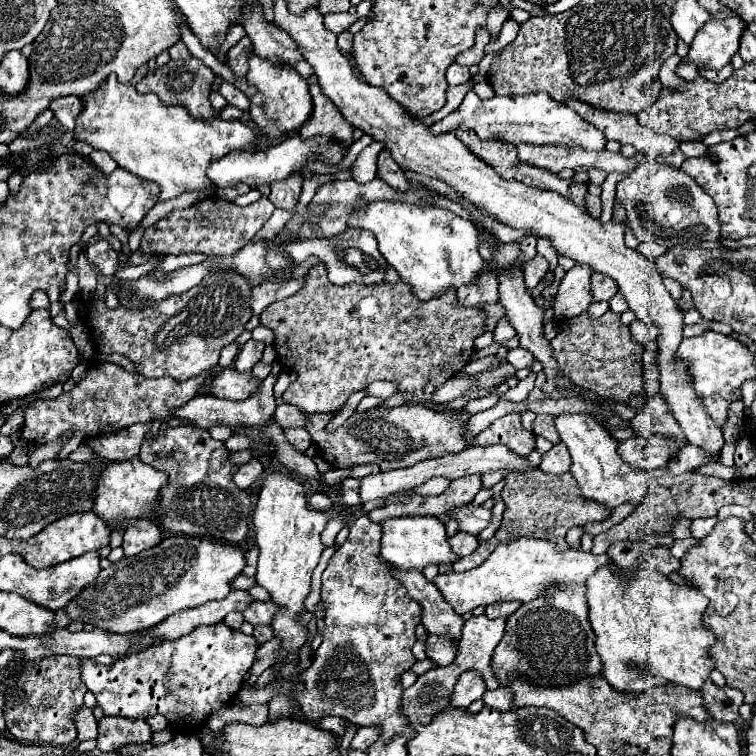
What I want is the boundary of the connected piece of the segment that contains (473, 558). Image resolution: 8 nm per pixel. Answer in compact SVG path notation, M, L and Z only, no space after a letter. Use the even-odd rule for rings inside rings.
M533 469L525 473L509 473L505 481L507 481L507 485L503 487L505 513L503 513L500 528L489 541L479 541L477 545L479 549L473 555L459 557L457 563L453 563L453 571L467 571L477 567L479 563L485 561L485 557L491 555L491 551L499 543L508 543L516 537L553 539L557 547L561 547L565 533L571 527L579 527L589 521L605 521L611 515L611 511L607 507L601 507L601 503L593 503L591 499L581 499L581 493L577 491L577 481L569 473L549 475L549 473L543 473L541 469Z

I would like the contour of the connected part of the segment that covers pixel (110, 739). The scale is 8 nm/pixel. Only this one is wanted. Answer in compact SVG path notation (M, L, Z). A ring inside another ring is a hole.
M105 715L97 723L97 747L99 751L119 751L131 743L149 743L151 727L143 719L125 719L125 717L109 717Z

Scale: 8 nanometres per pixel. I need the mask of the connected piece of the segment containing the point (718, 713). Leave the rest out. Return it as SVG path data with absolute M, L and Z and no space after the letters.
M705 679L705 687L701 687L705 709L711 717L719 723L737 721L739 719L739 705L743 703L741 691L731 687L717 687L711 679Z

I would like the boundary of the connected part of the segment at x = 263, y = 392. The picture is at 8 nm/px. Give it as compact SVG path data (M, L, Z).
M269 375L263 379L261 383L261 389L251 395L249 399L245 401L229 401L229 399L219 399L219 397L213 397L213 395L197 395L193 397L189 403L185 403L183 407L179 409L173 409L171 415L173 417L181 417L185 421L189 421L191 425L199 427L199 429L211 429L215 425L229 425L229 427L235 427L235 425L265 425L271 421L273 413L275 413L275 397L273 397L273 387L275 387L275 381L277 381L277 375Z

